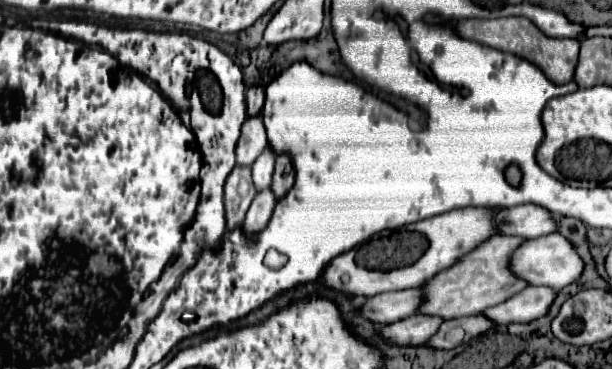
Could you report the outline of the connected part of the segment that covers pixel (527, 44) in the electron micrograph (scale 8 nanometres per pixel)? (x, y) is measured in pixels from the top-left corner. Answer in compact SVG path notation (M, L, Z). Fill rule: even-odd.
M502 17L502 19L464 19L464 21L454 21L452 23L454 31L458 37L476 41L486 47L494 47L500 51L508 51L512 55L518 55L536 67L542 69L542 73L554 83L554 85L564 85L570 83L574 77L574 69L578 63L578 51L580 43L576 39L552 39L546 37L532 21L524 17Z

